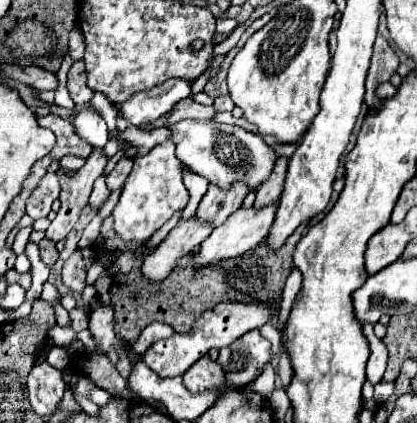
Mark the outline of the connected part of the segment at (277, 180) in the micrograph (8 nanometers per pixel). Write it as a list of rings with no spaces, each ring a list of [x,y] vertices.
[[[280,156],[270,178],[256,190],[256,200],[254,200],[254,208],[266,208],[268,204],[274,204],[284,188],[284,178],[286,178],[286,168],[288,168],[288,158]]]

